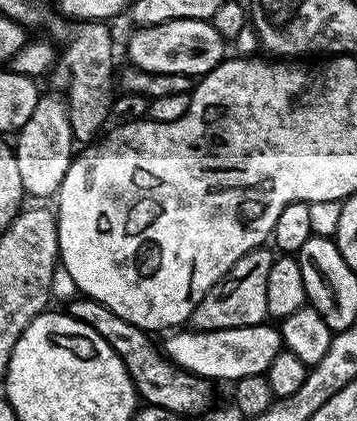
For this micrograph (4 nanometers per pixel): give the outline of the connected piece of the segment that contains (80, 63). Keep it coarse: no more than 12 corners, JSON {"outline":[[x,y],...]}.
{"outline":[[79,22],[57,62],[76,143],[113,110],[115,42]]}

